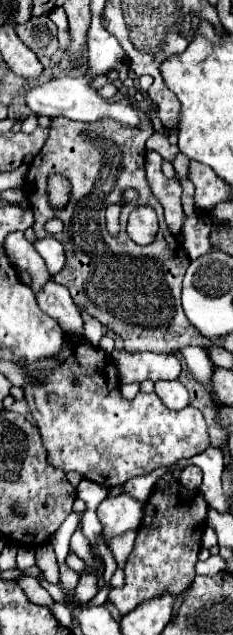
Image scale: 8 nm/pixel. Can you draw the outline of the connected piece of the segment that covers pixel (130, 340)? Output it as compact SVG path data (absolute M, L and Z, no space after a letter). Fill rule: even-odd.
M111 118L105 120L97 120L93 124L83 124L83 122L57 122L49 126L49 144L45 144L41 148L41 152L33 158L29 172L27 172L27 182L23 184L23 192L27 196L27 200L33 206L33 214L35 214L35 236L37 238L47 238L53 236L57 238L67 254L67 262L63 266L63 270L53 276L53 280L61 286L65 286L71 292L71 298L75 300L77 306L81 306L87 314L91 314L93 318L97 318L105 328L113 330L117 336L121 336L125 340L125 348L127 352L177 352L183 346L191 346L191 344L207 344L207 340L195 330L195 326L187 320L183 308L181 308L181 280L185 276L185 270L189 266L189 256L183 250L183 246L177 242L177 238L167 230L165 220L163 220L163 208L161 204L155 200L155 196L151 194L151 190L147 190L147 182L145 182L145 142L147 138L153 134L153 128L149 122L145 122L139 130L131 130L123 124L117 124ZM51 174L61 174L71 182L71 196L65 208L57 210L51 206L49 202L49 194L47 194L47 178ZM125 186L133 186L139 192L139 204L141 206L151 206L155 208L155 212L159 214L159 232L157 238L147 244L147 246L139 246L135 244L129 236L127 236L127 218L131 210L123 210L121 212L121 234L117 238L113 238L107 228L105 228L105 208L109 204L125 204L121 200L121 190ZM51 218L59 218L63 220L65 228L61 234L49 234L45 230L45 222Z

